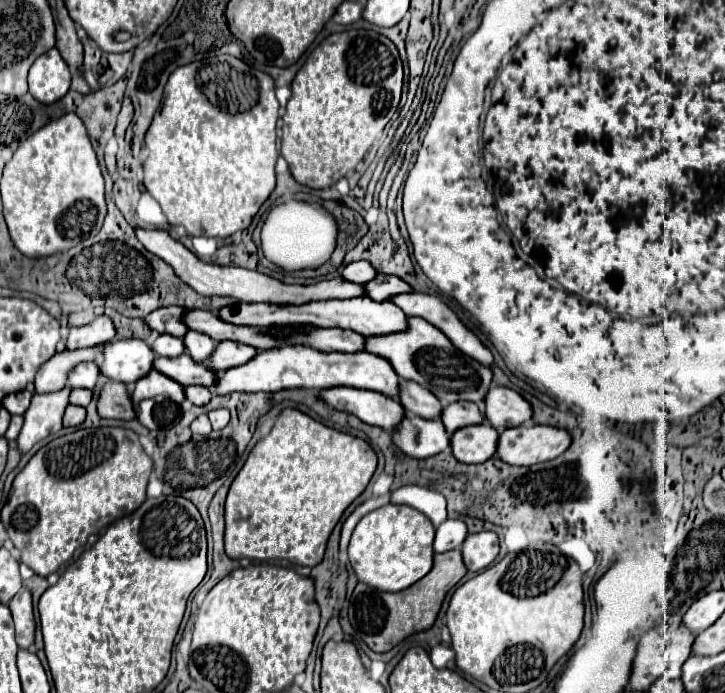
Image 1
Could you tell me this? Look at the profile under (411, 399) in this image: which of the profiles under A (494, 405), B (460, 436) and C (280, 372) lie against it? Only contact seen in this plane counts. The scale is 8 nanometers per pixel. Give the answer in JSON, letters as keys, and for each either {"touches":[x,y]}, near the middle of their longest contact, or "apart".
{"A":"apart","B":"apart","C":{"touches":[398,389]}}

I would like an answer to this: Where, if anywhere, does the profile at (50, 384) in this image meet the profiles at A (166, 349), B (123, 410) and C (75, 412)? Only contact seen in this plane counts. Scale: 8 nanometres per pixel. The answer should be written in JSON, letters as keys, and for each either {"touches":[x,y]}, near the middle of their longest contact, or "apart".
{"A":"apart","B":"apart","C":"apart"}

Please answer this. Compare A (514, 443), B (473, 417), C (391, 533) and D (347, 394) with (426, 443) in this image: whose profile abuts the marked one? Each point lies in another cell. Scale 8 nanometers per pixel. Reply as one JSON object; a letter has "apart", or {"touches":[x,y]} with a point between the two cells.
{"A":"apart","B":{"touches":[444,426]},"C":"apart","D":{"touches":[398,424]}}

